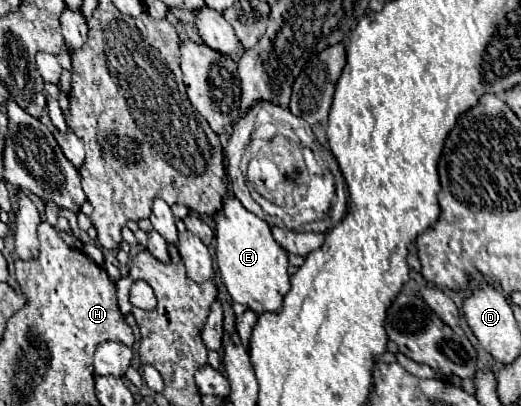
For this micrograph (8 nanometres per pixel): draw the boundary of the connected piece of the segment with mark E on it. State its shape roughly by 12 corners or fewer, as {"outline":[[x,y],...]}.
{"outline":[[233,196],[215,212],[233,302],[279,310],[287,252]]}

